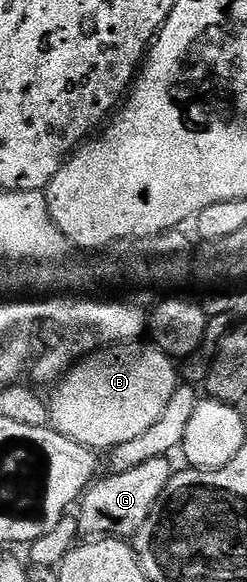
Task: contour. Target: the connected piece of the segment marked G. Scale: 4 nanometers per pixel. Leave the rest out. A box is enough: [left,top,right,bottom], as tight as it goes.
[77,457,171,539]

